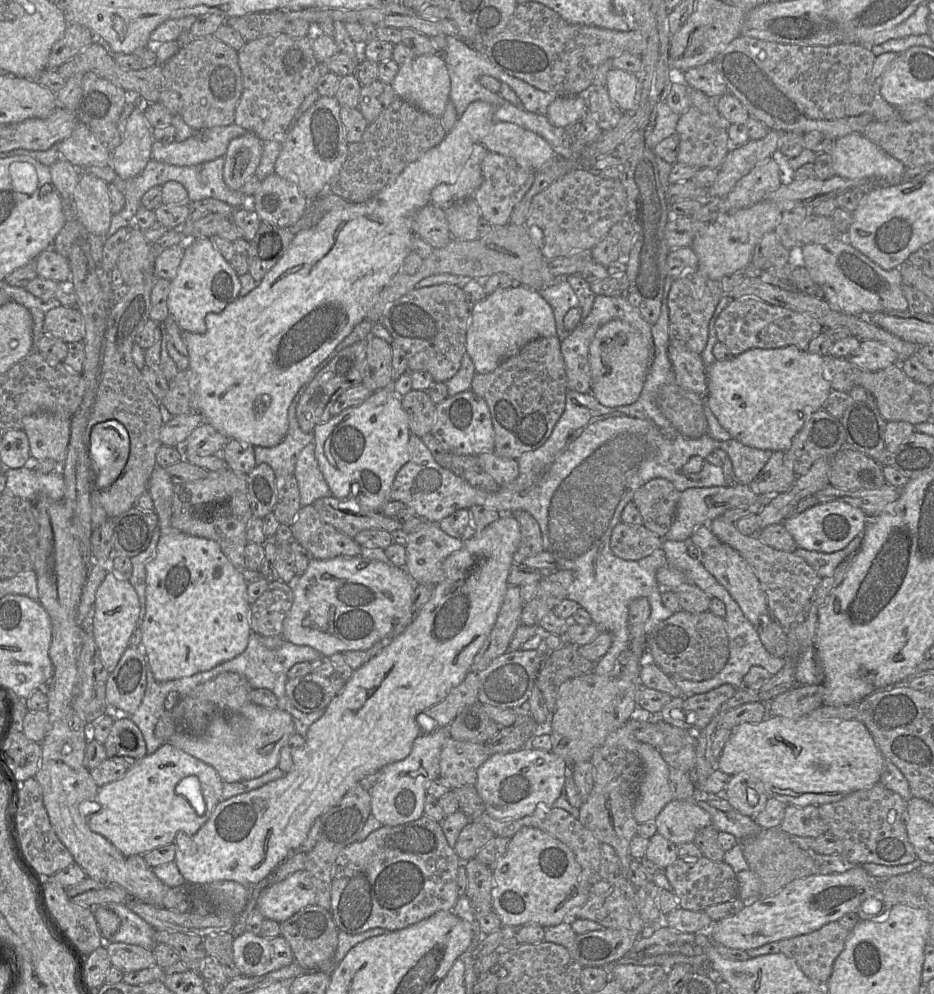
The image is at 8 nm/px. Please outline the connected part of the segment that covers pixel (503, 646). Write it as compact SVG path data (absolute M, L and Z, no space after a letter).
M509 585L496 622L474 657L471 670L478 673L494 659L508 652L509 644L521 625L523 601L518 586Z

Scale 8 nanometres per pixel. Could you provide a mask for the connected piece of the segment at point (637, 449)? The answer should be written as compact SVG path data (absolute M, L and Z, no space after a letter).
M666 275L660 316L657 322L651 325L653 358L651 359L642 391L635 402L623 406L608 407L600 404L592 392L581 393L568 390L565 409L549 438L539 448L525 452L517 459L519 465L518 477L514 482L504 487L499 487L496 492L486 492L472 487L463 477L455 474L452 470L441 467L434 460L422 439L411 433L409 439L410 459L396 474L390 491L390 500L404 503L408 508L414 510L417 517L432 523L440 522L457 510L470 509L473 506L487 507L500 513L513 513L516 510L527 511L539 524L543 550L553 556L557 569L570 570L574 574L574 580L568 589L567 598L576 601L581 608L587 610L591 615L592 623L597 625L602 632L607 632L612 637L610 648L598 660L595 669L595 673L598 675L618 677L622 671L623 666L620 664L618 656L621 652L630 648L629 606L634 599L645 597L651 607L650 617L644 626L646 640L647 635L660 622L674 614L663 605L661 601L663 589L661 589L656 580L658 569L669 564L682 571L688 582L697 585L711 598L720 599L726 607L724 621L729 639L729 659L725 667L715 677L705 681L692 681L679 678L677 675L668 675L680 688L684 698L708 692L723 684L731 684L736 688L741 688L745 686L743 679L752 666L760 666L765 668L771 675L775 675L789 662L794 662L796 680L797 662L800 655L798 641L788 638L786 657L771 655L762 644L757 629L744 615L738 603L717 579L705 569L700 560L689 555L684 541L663 539L661 548L640 560L623 560L617 557L610 548L613 528L621 522L621 515L625 506L632 502L636 490L651 479L667 479L679 492L694 487L726 486L728 482L722 467L706 460L706 457L715 448L721 448L731 460L737 484L749 485L773 453L771 450L761 450L744 445L733 438L726 441L715 441L708 434L695 439L685 437L676 431L660 412L657 405L657 393L661 386L675 381L667 354L670 341L667 296L671 282L672 279Z

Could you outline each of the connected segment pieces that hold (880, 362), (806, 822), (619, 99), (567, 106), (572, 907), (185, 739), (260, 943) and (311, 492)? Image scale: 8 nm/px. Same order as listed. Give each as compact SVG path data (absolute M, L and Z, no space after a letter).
M875 340L861 341L860 346L845 359L855 366L869 371L884 370L899 361L895 351Z
M787 805L779 829L790 836L817 838L827 830L818 812L819 806Z
M611 68L604 85L610 98L623 112L637 108L640 101L640 81L635 73Z
M585 96L558 97L548 106L547 118L552 125L566 129L579 122L587 111Z
M529 826L510 838L506 852L497 860L492 874L493 911L503 926L539 924L548 927L571 923L577 919L575 912L587 901L591 887L567 845Z
M248 703L234 714L213 717L200 734L178 730L168 743L214 768L223 782L233 783L260 777L277 767L282 747L295 733L287 712Z
M248 931L234 939L233 959L241 975L246 977L263 976L295 962L283 936L266 938Z
M313 442L306 445L299 454L294 476L297 479L302 506L312 505L317 499L332 495L319 468Z

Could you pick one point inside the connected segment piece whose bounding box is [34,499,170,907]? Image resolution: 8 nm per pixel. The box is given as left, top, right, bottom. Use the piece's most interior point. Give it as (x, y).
(61, 571)

